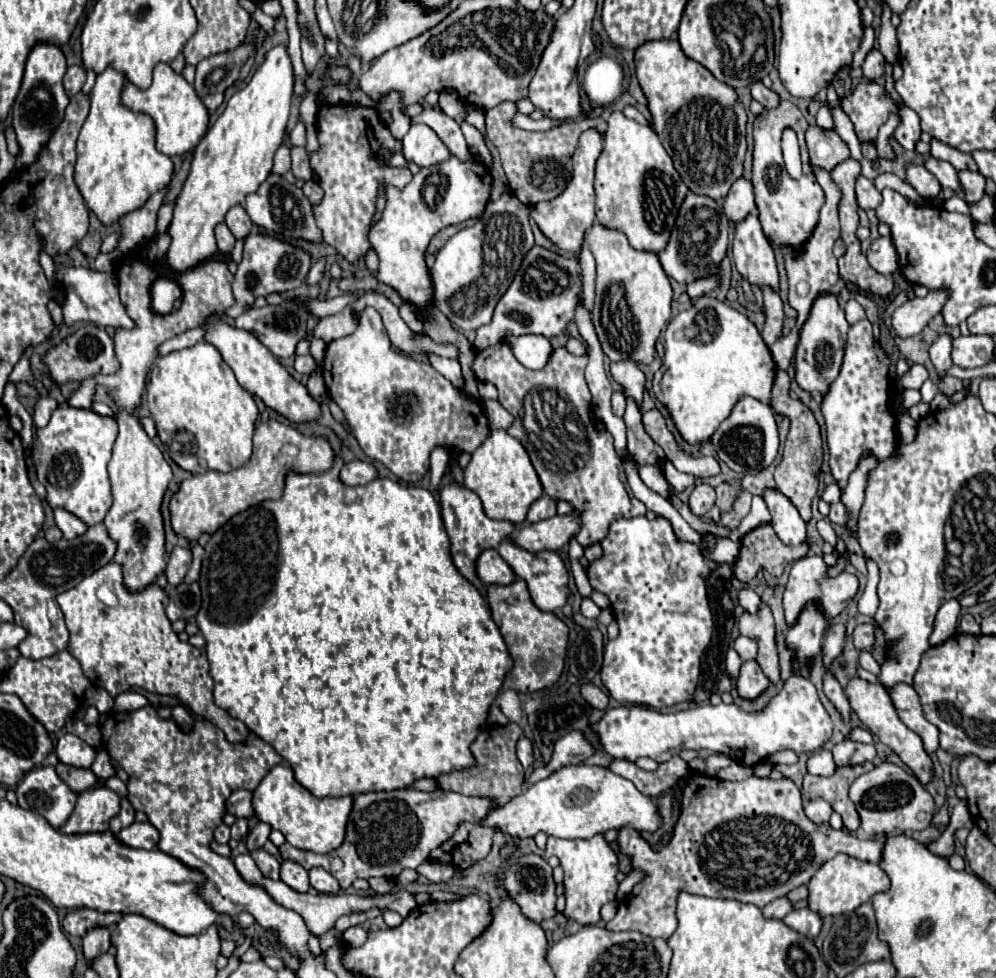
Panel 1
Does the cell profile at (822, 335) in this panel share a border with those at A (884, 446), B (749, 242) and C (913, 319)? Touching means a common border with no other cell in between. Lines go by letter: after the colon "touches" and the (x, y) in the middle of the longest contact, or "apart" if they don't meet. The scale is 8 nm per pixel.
A: touches (841, 362)
B: apart
C: apart

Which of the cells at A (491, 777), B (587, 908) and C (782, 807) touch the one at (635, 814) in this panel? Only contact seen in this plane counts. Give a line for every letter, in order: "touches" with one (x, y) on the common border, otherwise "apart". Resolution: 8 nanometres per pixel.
A: touches (509, 800)
B: touches (575, 839)
C: touches (630, 828)

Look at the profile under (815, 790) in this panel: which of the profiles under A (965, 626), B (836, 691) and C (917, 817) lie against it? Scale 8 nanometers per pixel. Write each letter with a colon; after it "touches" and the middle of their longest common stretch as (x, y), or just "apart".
A: apart
B: apart
C: touches (851, 799)

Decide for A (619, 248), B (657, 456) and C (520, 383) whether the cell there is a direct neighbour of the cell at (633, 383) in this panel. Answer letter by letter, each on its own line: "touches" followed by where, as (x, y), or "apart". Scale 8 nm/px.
A: touches (627, 359)
B: touches (634, 400)
C: apart

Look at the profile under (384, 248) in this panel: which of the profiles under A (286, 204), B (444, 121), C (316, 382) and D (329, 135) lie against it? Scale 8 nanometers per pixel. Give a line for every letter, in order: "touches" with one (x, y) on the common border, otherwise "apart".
A: apart
B: touches (461, 158)
C: apart
D: touches (400, 187)

